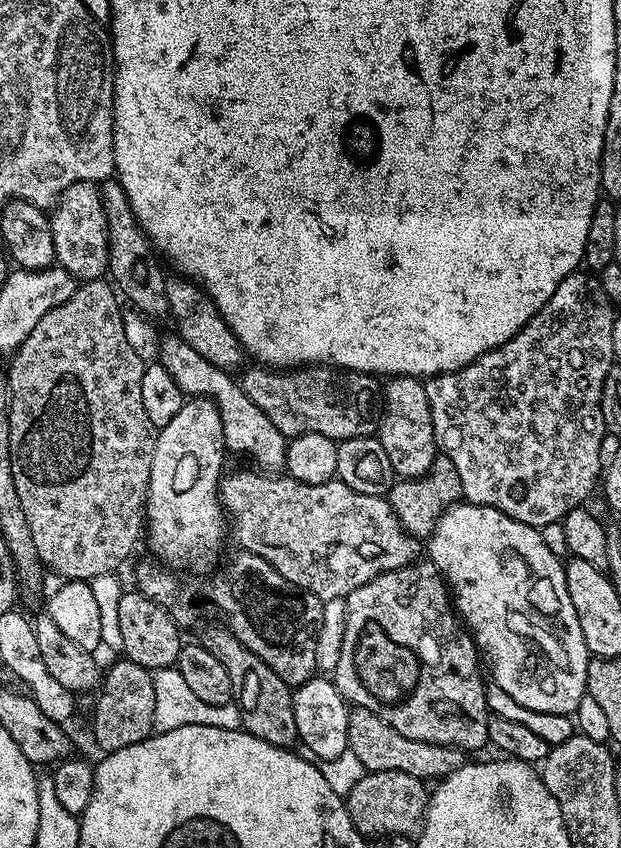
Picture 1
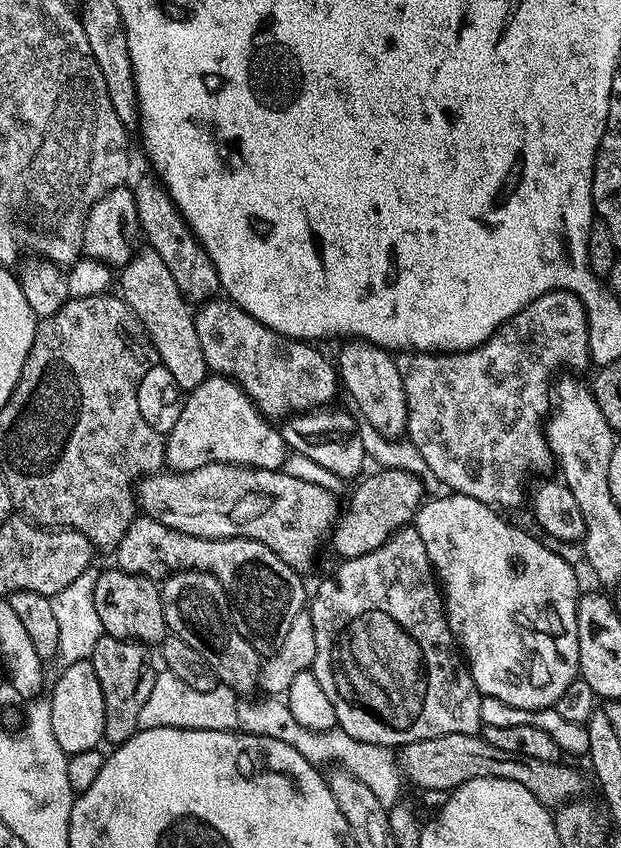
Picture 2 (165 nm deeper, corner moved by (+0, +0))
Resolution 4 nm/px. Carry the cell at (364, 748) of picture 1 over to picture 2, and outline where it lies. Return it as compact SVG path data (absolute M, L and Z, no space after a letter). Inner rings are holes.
M446 734L433 740L419 740L399 749L400 771L412 784L420 788L433 788L441 794L462 786L474 778L506 778L526 786L538 802L549 806L561 806L575 801L584 788L584 776L565 762L542 762L538 758L526 758L522 754L510 754L501 750L477 734Z

